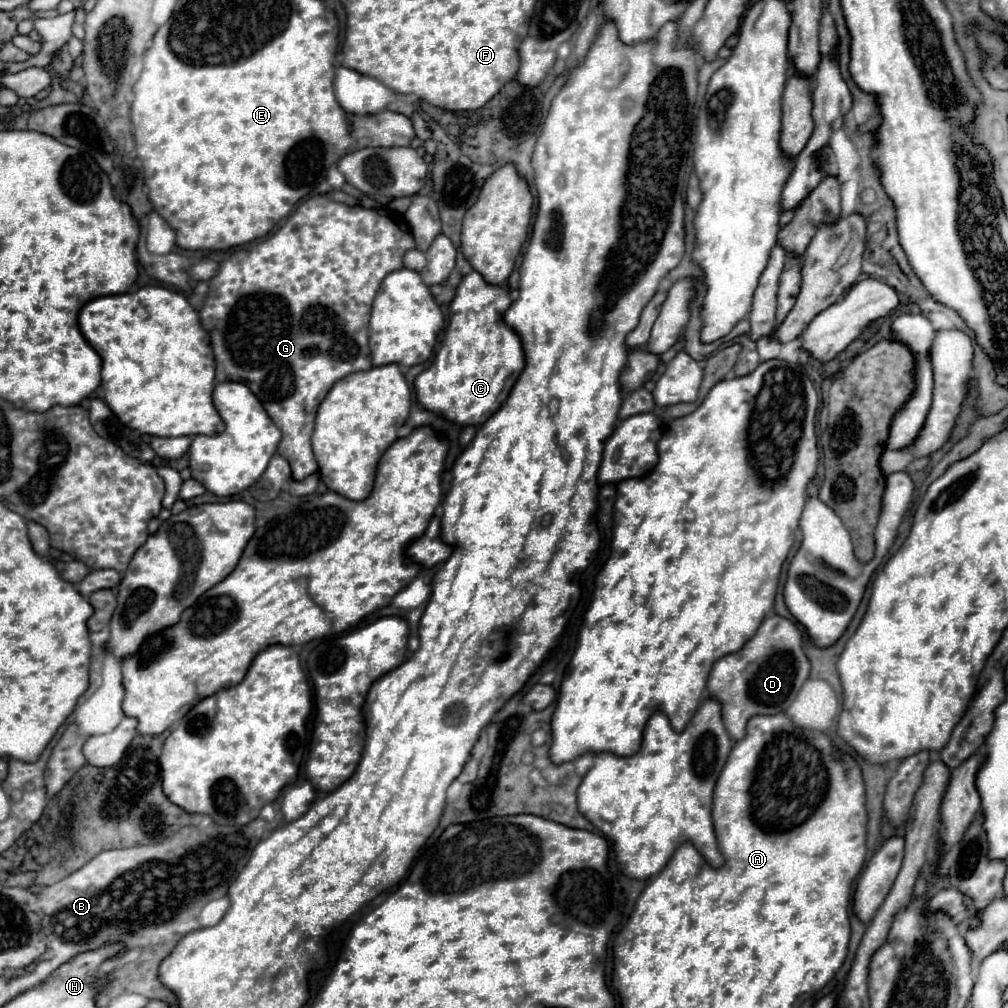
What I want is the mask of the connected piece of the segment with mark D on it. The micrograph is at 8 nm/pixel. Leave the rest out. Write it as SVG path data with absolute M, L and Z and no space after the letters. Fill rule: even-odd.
M775 613L769 615L741 651L725 655L713 665L707 681L711 697L721 703L721 717L729 737L733 741L743 739L745 725L755 715L783 713L809 677L809 669L799 627Z

